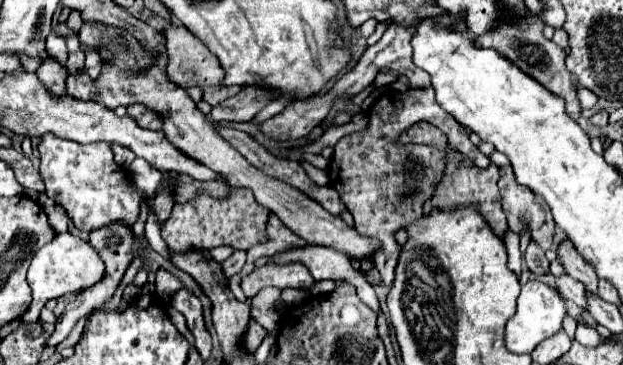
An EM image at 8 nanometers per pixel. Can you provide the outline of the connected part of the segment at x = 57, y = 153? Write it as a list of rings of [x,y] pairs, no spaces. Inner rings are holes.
[[[45,133],[37,149],[41,157],[39,173],[45,183],[45,193],[67,211],[69,219],[75,223],[77,229],[93,231],[113,221],[133,225],[133,221],[139,215],[139,201],[141,197],[145,197],[145,193],[141,189],[133,191],[127,185],[127,169],[113,161],[111,145],[81,145],[75,141],[59,139],[53,133]]]

